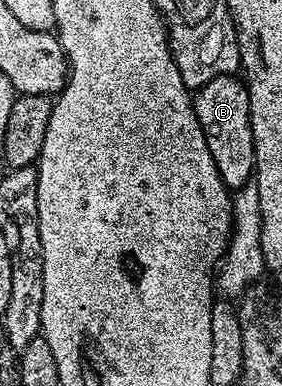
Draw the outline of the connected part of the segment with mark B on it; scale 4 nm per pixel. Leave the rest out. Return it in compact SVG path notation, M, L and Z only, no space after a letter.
M236 75L214 77L214 81L195 92L192 108L196 111L198 125L202 125L202 133L206 133L210 157L214 157L214 165L218 165L218 173L224 184L229 189L249 186L256 169L256 146L252 140L247 82Z

